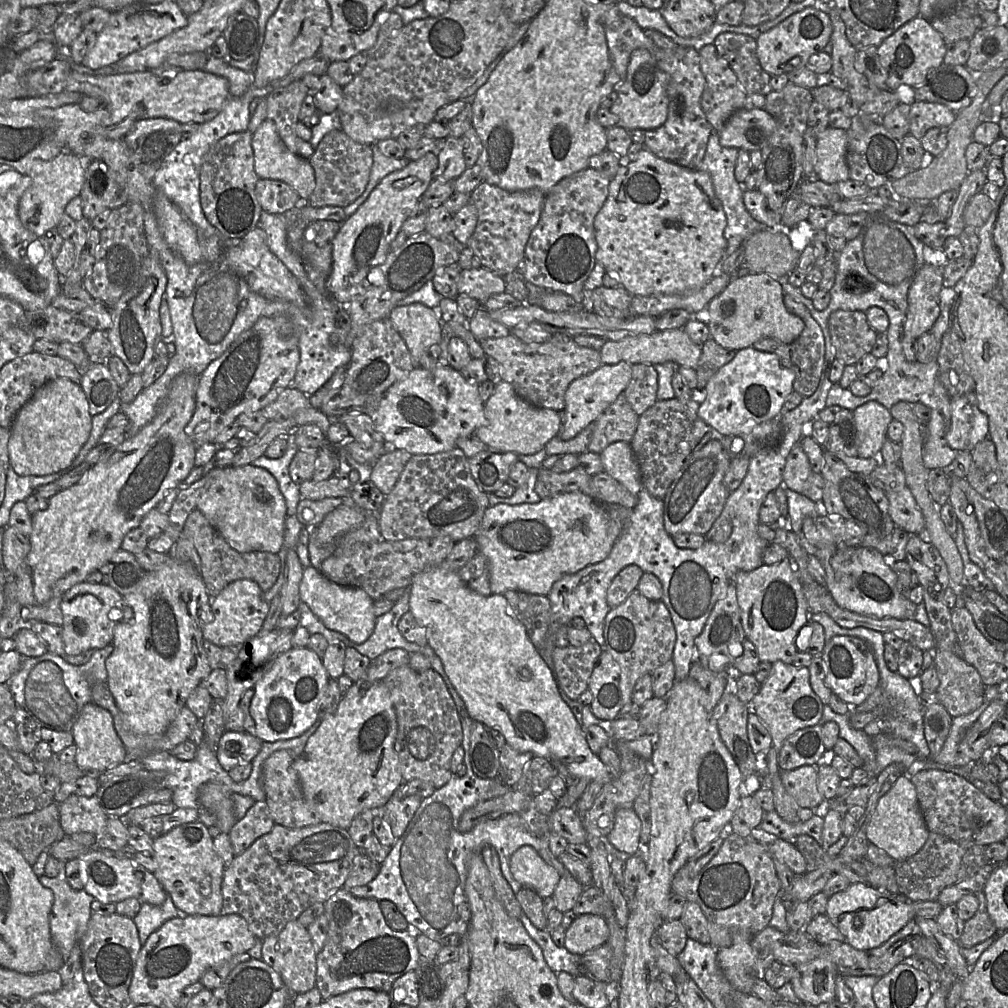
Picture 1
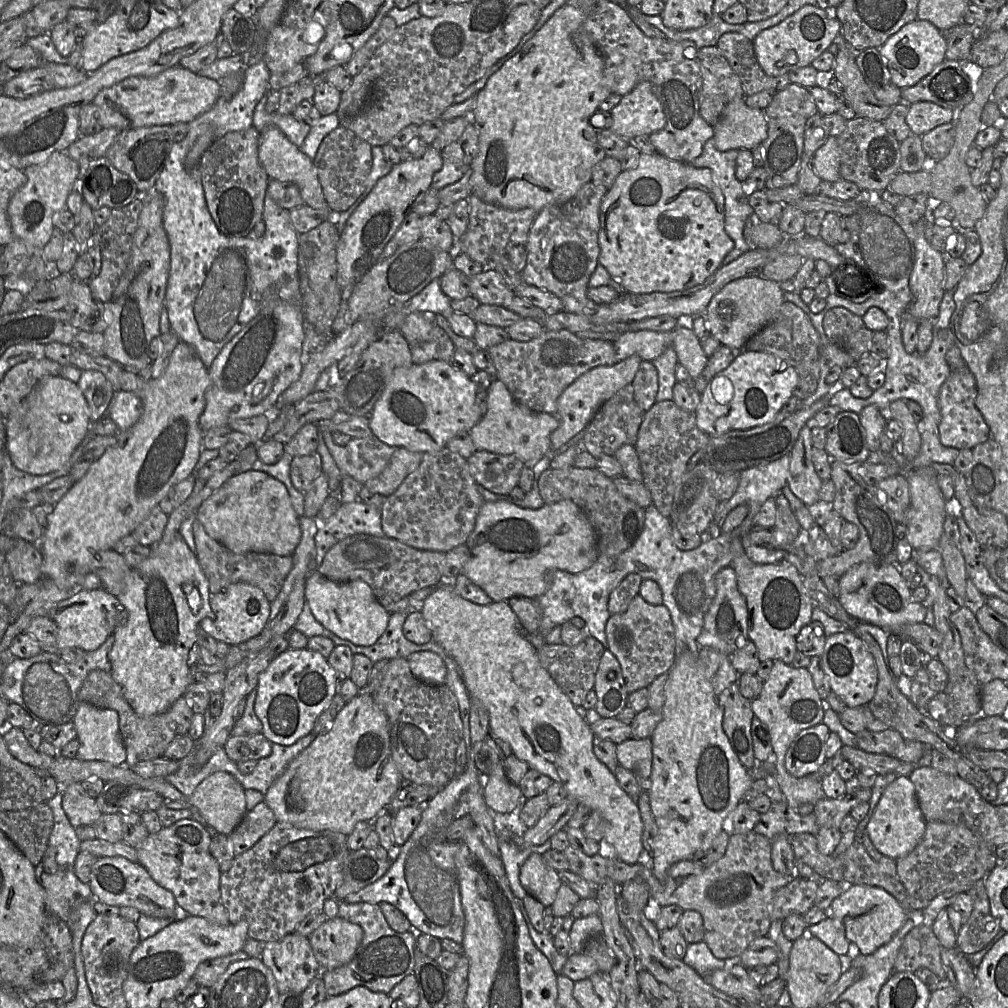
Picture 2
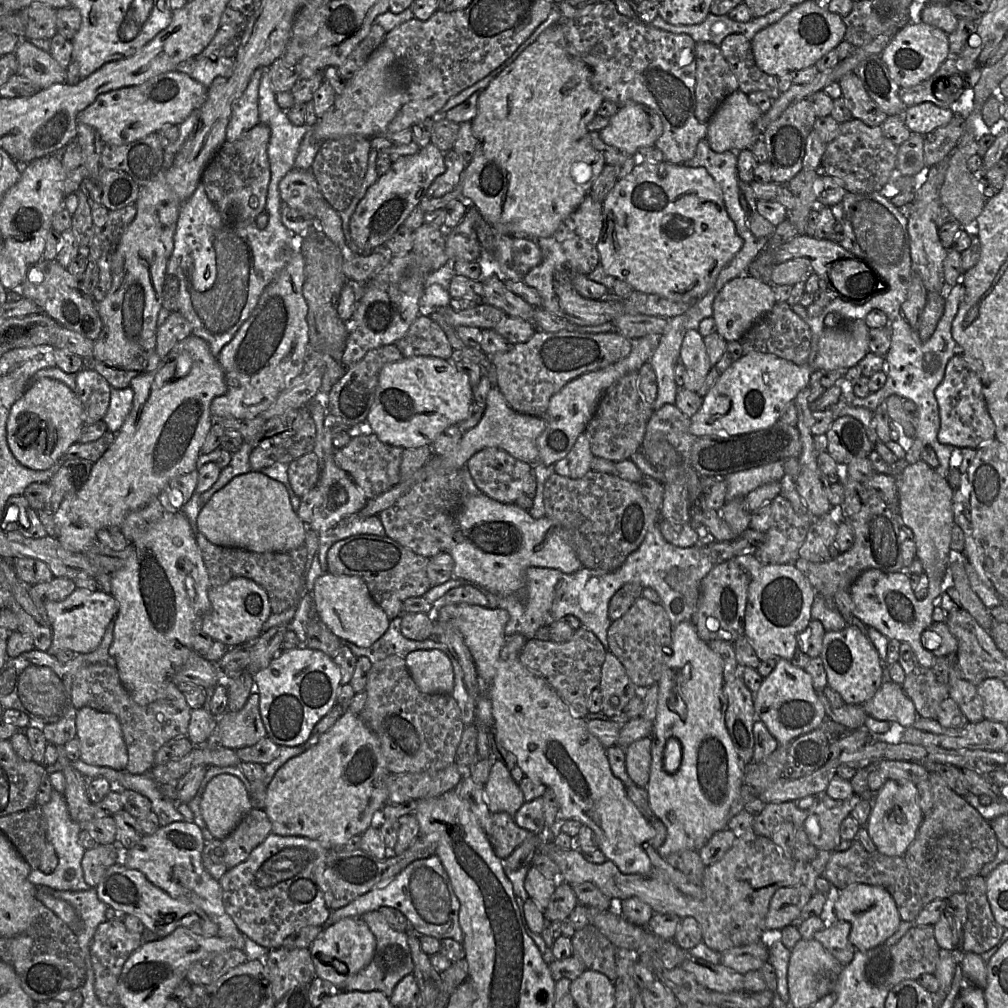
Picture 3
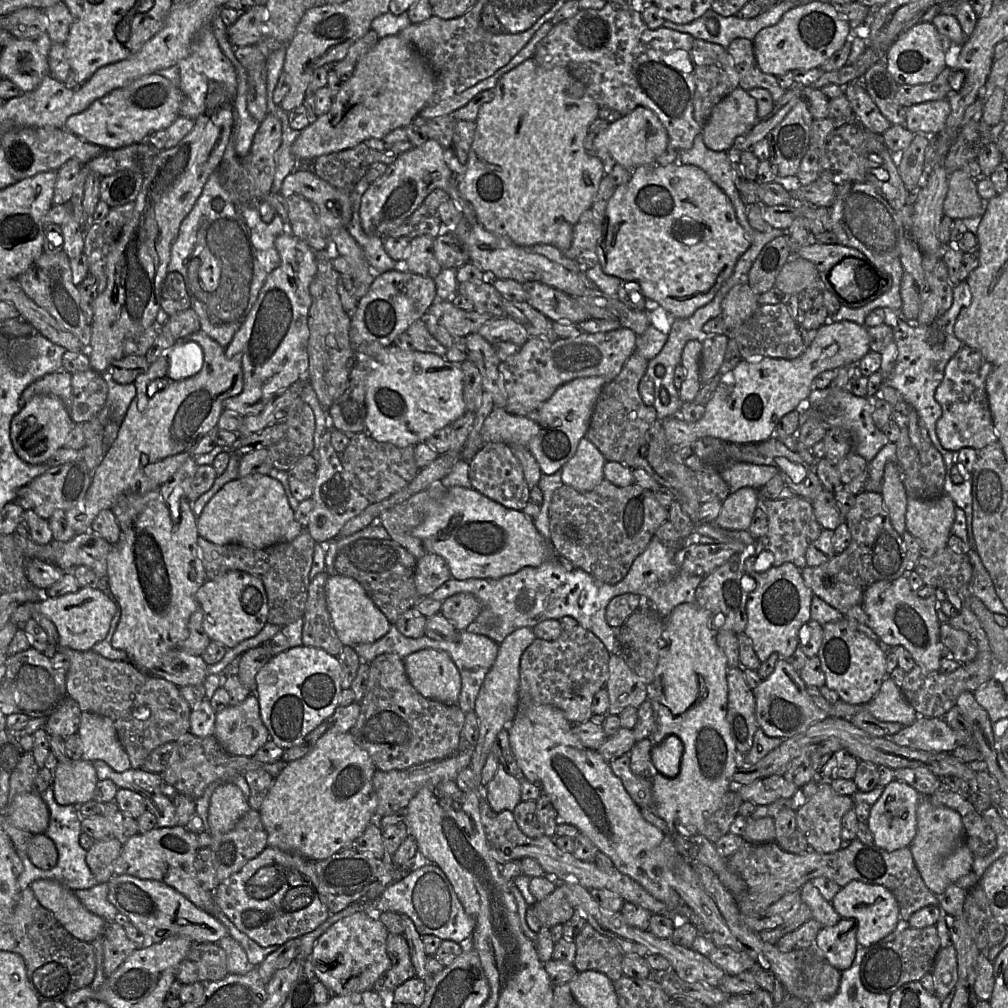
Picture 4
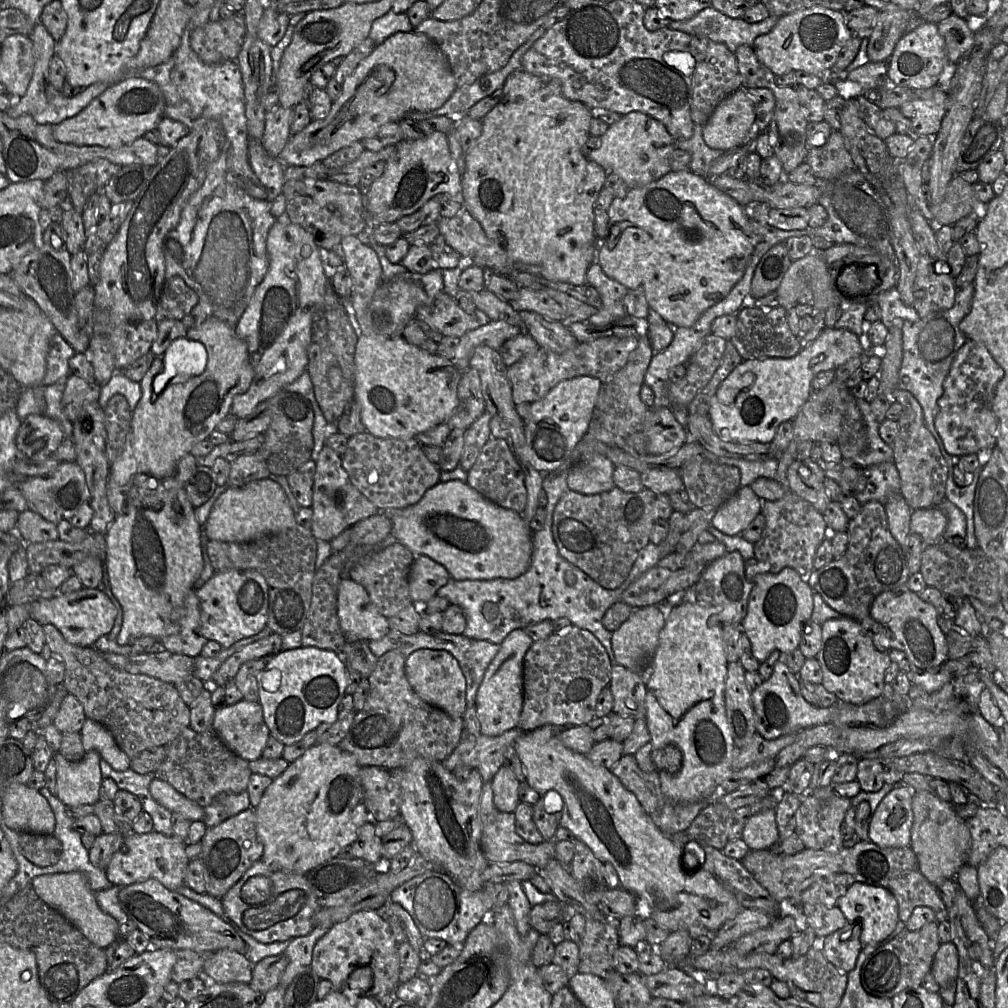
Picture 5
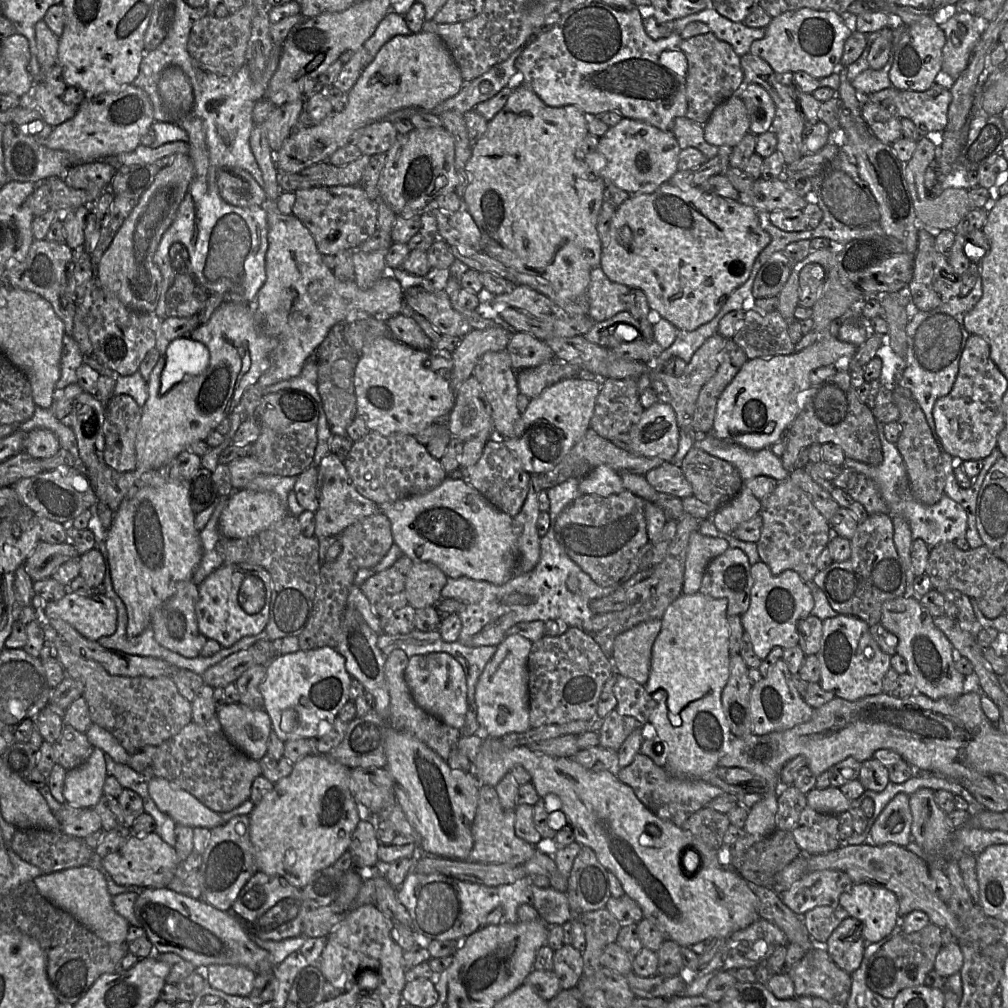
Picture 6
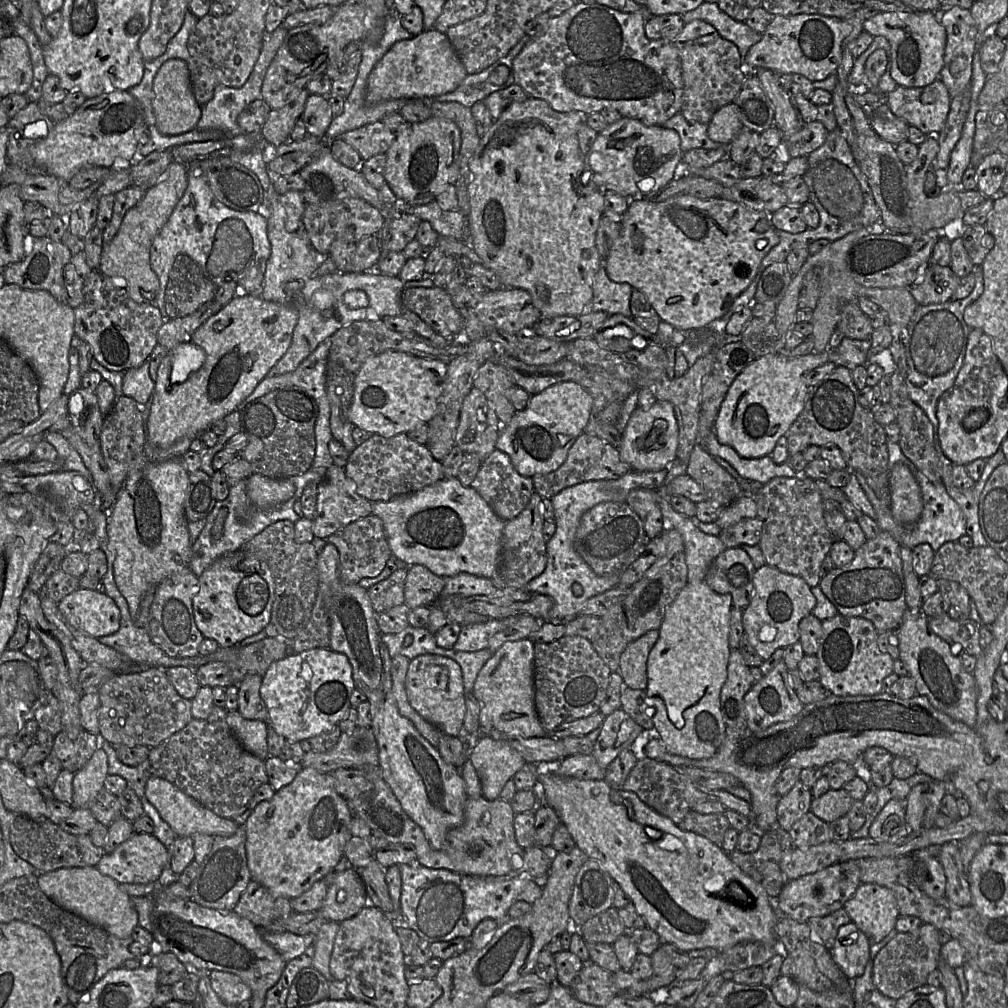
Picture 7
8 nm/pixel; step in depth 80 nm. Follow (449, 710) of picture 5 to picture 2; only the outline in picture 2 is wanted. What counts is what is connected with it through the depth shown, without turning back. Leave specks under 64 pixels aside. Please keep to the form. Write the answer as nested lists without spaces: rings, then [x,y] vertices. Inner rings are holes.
[[[418,651],[407,657],[413,675],[430,685],[441,685],[446,682],[447,667],[443,659],[434,652]]]

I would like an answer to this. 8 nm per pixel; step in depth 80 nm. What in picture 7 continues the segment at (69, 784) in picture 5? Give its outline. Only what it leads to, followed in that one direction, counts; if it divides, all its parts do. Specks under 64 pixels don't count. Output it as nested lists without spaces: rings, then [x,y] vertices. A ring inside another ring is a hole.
[[[98,747],[89,761],[76,773],[73,778],[73,799],[71,806],[89,808],[89,803],[104,788],[108,775],[108,758],[105,751]]]

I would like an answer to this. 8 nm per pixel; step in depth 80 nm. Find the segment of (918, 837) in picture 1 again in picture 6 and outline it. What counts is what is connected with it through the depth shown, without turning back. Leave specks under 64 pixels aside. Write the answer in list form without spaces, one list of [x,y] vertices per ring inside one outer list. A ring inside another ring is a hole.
[[[898,793],[873,823],[869,840],[875,845],[893,843],[905,847],[912,840],[911,823],[909,795]]]

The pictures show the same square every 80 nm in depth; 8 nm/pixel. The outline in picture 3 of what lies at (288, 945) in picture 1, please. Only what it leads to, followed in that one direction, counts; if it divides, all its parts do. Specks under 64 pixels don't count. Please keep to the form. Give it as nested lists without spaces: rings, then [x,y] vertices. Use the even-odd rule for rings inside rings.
[[[309,948],[270,949],[263,960],[269,973],[273,996],[278,1002],[294,986],[310,984],[315,969]]]

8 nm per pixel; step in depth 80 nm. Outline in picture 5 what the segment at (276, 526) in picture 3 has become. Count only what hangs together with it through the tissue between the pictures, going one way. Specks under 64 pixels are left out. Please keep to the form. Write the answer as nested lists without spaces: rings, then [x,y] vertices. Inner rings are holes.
[[[264,478],[242,487],[228,487],[214,503],[203,531],[209,540],[247,543],[268,534],[286,531],[296,524],[295,512],[281,485]]]

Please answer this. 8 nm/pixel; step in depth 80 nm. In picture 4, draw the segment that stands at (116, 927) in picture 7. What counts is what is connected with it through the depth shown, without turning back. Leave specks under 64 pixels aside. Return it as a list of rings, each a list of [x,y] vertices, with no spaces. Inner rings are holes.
[[[51,879],[35,880],[30,887],[39,903],[52,912],[64,928],[77,939],[91,943],[103,935],[107,926],[106,921],[102,917],[88,911],[76,897],[74,891]]]

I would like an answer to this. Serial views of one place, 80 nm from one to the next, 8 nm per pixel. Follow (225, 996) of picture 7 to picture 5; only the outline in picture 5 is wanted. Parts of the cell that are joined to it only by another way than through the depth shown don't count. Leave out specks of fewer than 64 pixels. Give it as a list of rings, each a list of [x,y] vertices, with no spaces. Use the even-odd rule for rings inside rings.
[[[225,948],[207,955],[202,974],[206,980],[213,983],[249,984],[252,968],[253,964],[245,954]]]

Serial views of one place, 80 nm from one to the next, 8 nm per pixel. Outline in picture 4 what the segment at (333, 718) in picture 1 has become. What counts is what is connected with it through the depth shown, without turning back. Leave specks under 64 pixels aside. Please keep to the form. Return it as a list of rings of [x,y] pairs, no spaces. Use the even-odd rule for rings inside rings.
[[[327,729],[308,754],[287,763],[273,780],[259,809],[268,836],[267,846],[298,854],[315,862],[341,851],[348,843],[360,837],[371,823],[371,817],[378,805],[372,783],[375,771],[376,767],[369,754],[354,741],[350,732],[337,733]]]

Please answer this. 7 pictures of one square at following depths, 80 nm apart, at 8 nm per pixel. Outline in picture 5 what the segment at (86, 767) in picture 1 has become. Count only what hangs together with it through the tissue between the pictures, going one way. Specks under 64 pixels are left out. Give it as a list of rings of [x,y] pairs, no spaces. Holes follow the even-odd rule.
[[[86,718],[80,731],[86,752],[96,750],[117,771],[131,768],[131,759],[119,747],[111,732],[99,722]]]

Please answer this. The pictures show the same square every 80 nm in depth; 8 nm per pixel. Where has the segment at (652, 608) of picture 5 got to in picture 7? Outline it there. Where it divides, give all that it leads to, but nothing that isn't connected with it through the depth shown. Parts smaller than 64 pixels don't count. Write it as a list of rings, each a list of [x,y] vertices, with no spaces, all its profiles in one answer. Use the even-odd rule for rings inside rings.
[[[650,630],[630,642],[622,652],[618,673],[629,688],[646,690],[648,684],[647,661],[658,637],[659,630]]]

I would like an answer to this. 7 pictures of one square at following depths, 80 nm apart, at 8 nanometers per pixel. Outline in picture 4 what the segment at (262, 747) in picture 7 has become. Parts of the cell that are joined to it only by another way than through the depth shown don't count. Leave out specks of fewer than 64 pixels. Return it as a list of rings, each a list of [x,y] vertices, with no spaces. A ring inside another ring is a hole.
[[[254,693],[239,705],[228,706],[217,713],[215,720],[214,736],[228,754],[253,757],[270,740]]]

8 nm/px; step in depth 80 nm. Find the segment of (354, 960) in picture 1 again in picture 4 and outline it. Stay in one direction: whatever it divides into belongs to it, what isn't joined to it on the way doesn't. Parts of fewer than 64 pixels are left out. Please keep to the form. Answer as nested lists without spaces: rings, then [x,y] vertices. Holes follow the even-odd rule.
[[[389,934],[386,941],[387,955],[391,961],[390,968],[375,982],[373,991],[387,995],[390,994],[408,979],[415,977],[415,969],[411,961],[410,950],[404,935]]]

